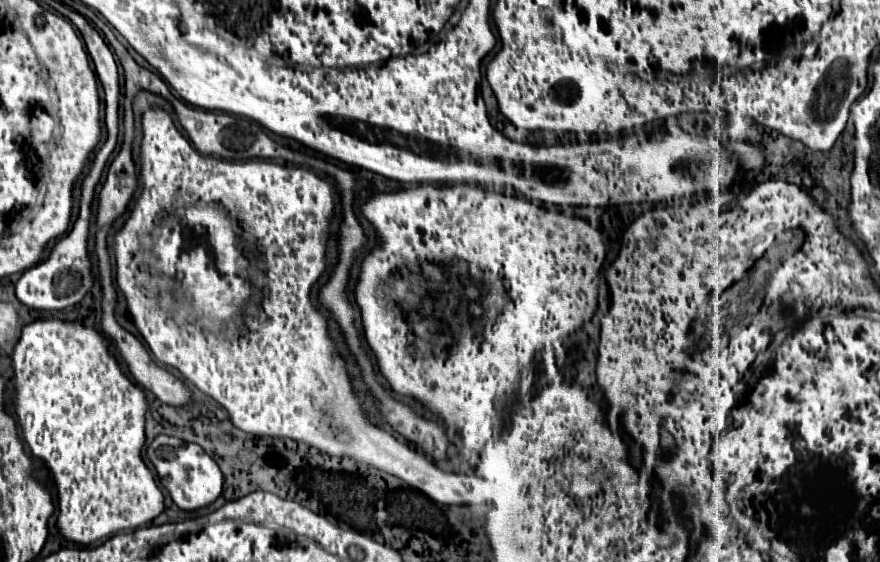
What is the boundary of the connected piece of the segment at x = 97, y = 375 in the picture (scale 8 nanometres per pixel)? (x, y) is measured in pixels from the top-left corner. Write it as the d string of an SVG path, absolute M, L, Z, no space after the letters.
M39 319L39 321L33 321L33 323L23 327L21 339L19 339L19 343L15 345L15 351L13 351L13 369L15 369L15 417L17 417L17 423L23 431L23 439L29 445L31 453L35 457L43 459L45 465L49 467L49 471L53 473L57 495L59 495L59 521L57 521L59 533L69 541L89 545L89 543L95 543L95 541L99 541L99 539L103 539L111 533L117 533L121 529L135 529L135 527L145 525L147 521L155 519L163 511L163 495L161 495L159 487L155 485L151 471L145 467L145 463L141 459L141 447L145 443L143 427L145 427L147 399L145 399L143 389L133 385L123 375L117 359L109 353L107 339L99 331L83 327L81 323L69 323L69 321L57 321L57 319Z

